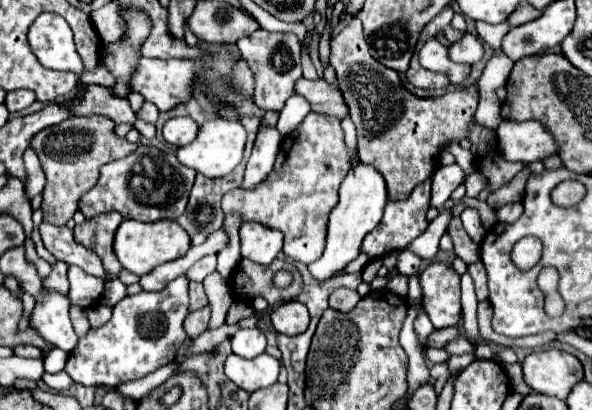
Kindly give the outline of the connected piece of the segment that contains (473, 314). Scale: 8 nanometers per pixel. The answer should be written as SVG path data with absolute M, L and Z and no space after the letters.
M467 271L461 275L461 305L463 305L463 329L465 329L467 341L471 345L477 345L477 339L479 339L477 297L475 297L473 279L471 279L471 275Z

